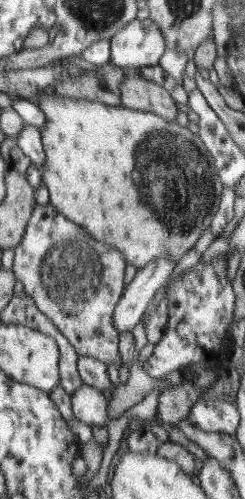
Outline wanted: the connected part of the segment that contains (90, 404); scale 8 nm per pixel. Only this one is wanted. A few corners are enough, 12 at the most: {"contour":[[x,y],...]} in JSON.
{"contour":[[83,384],[71,395],[74,417],[88,427],[107,423],[108,401]]}

